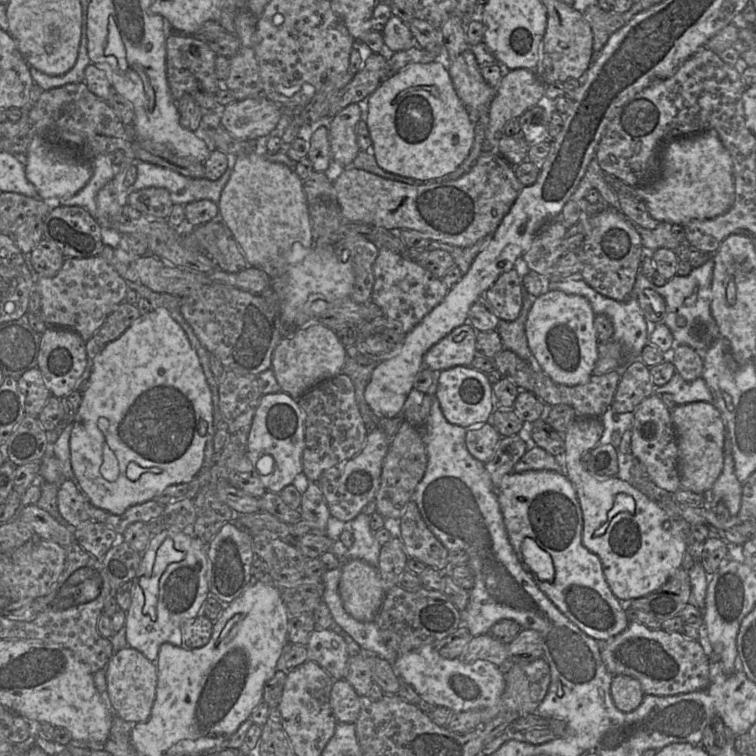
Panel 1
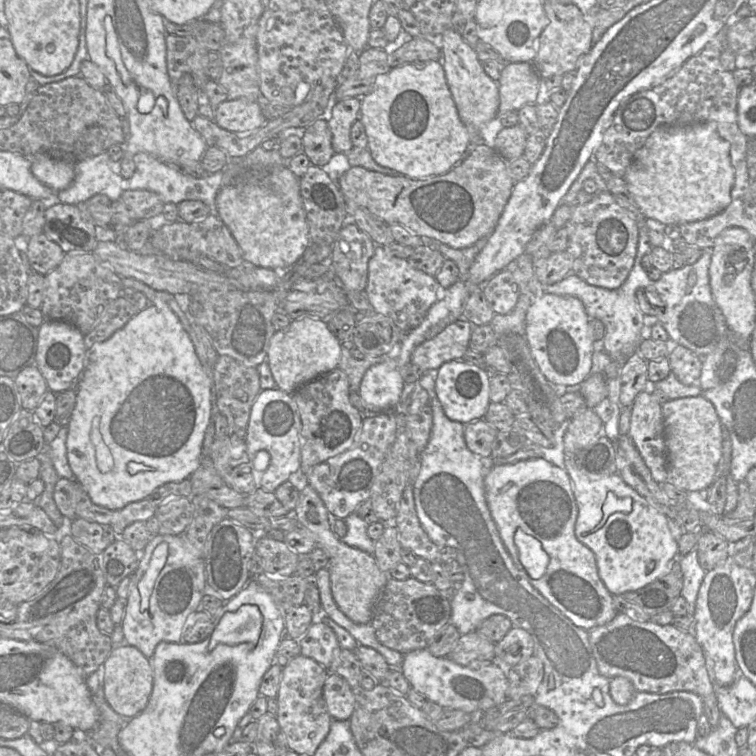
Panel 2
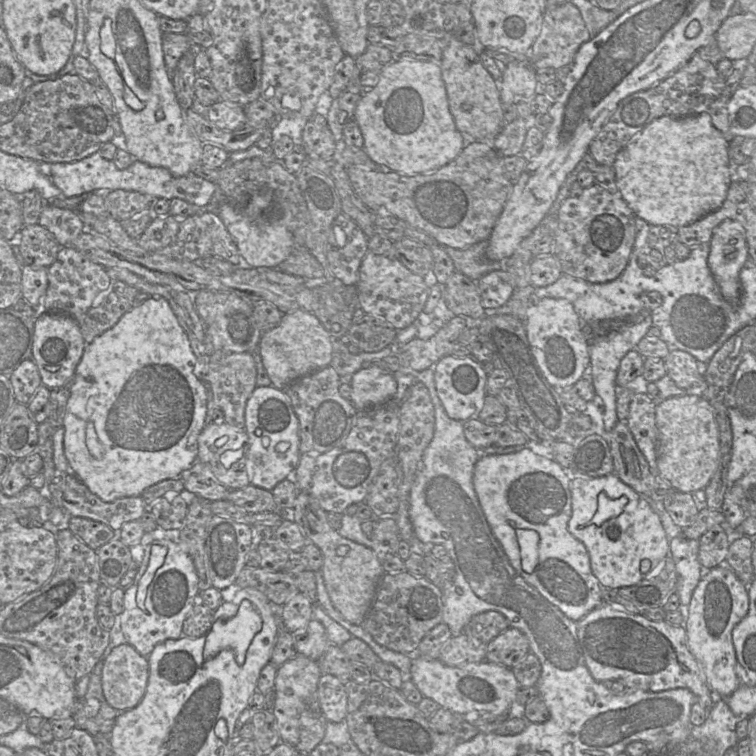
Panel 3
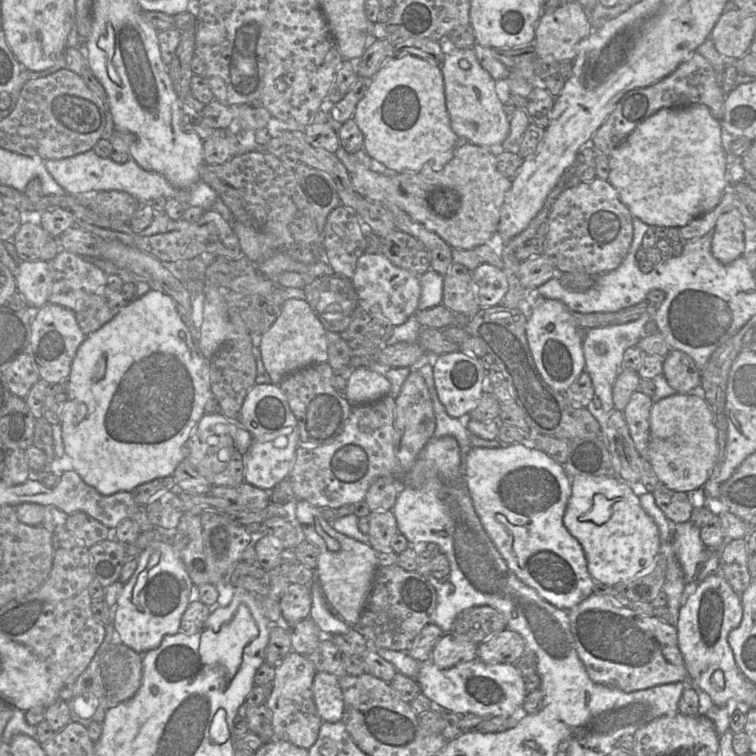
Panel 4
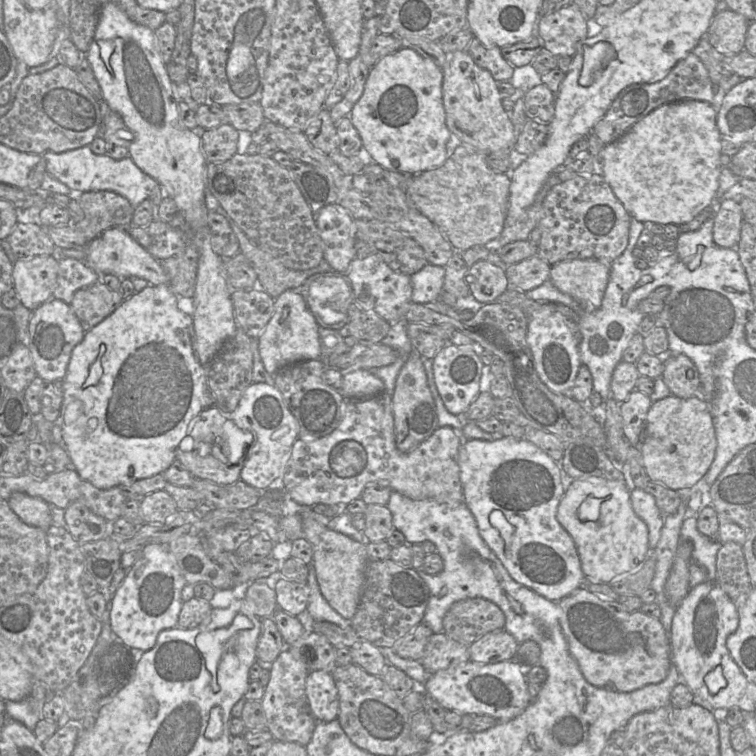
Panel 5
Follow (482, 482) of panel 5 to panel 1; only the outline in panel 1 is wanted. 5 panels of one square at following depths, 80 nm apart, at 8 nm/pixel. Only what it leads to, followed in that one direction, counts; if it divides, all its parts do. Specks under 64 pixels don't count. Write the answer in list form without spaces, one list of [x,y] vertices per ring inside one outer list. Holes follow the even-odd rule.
[[[550,470],[512,472],[503,477],[497,496],[509,541],[522,568],[552,603],[580,630],[599,643],[624,631],[630,622],[626,608],[612,593],[600,558],[582,543],[582,510],[575,488],[567,476]]]

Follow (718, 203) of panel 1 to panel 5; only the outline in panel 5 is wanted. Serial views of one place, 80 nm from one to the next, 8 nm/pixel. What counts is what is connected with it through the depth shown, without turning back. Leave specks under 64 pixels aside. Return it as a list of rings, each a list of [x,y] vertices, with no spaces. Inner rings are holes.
[[[665,103],[635,123],[601,152],[602,176],[615,197],[640,222],[683,225],[709,208],[722,169],[721,133],[711,103]]]

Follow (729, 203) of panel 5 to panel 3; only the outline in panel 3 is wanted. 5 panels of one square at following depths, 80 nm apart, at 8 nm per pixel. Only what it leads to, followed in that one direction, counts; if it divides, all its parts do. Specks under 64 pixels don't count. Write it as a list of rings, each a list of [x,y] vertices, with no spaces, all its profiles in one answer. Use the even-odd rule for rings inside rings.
[[[733,219],[723,220],[715,228],[710,241],[708,266],[722,296],[733,305],[741,298],[739,274],[748,258],[744,227]]]

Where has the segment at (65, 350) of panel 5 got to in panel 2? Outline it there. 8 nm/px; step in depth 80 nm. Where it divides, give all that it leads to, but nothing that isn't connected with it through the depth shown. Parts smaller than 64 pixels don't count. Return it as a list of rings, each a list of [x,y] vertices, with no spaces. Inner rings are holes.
[[[45,319],[38,327],[36,365],[46,380],[48,390],[59,393],[78,386],[86,367],[86,356],[84,335],[74,325],[61,320]]]

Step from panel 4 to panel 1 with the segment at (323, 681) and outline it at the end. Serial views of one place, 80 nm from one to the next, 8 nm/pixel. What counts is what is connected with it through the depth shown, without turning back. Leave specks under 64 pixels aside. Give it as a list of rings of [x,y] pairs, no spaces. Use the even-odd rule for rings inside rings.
[[[344,679],[335,680],[331,689],[330,703],[338,722],[355,723],[360,713],[360,696]]]

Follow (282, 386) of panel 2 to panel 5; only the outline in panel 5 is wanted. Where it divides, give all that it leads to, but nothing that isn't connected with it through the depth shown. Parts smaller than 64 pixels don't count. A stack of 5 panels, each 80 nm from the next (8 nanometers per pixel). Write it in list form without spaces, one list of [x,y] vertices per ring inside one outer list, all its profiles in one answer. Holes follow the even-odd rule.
[[[286,290],[274,301],[274,313],[258,339],[258,351],[265,370],[272,376],[281,368],[306,360],[319,360],[319,325],[299,290]]]

